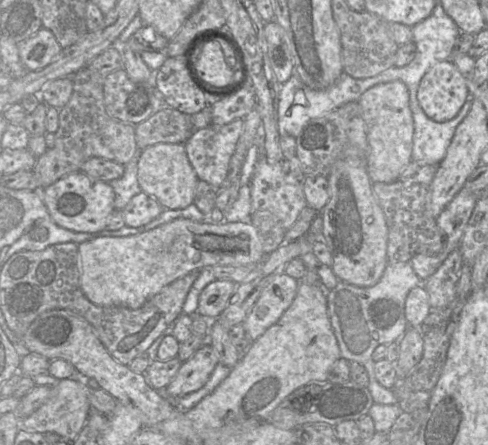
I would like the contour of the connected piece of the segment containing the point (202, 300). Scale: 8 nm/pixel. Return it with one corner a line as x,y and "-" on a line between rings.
214,280
199,296
197,312
206,317
218,318
227,307
239,284
232,280

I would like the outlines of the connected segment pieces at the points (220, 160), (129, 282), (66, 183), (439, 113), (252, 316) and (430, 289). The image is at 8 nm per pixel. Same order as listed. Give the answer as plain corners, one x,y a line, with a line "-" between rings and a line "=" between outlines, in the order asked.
235,119
225,125
209,125
206,128
193,132
191,137
184,143
188,160
197,174
199,180
210,184
218,189
224,182
230,159
235,151
236,143
242,133
243,119
=
177,218
168,223
162,224
152,230
125,237
97,237
95,239
87,240
78,245
80,255
80,287
89,301
93,304
108,307
108,306
120,306
129,309
141,308
148,300
158,294
165,286
169,285
173,281
189,274
193,270
202,270
208,266
215,265
231,265
240,266
251,263
259,263
268,254
265,254
263,250
263,244
257,229
252,224
246,224
242,222
235,223
220,223
213,224
207,222
197,222
186,218
=
81,171
64,176
41,189
40,193
53,221
60,227
75,232
95,233
105,230
108,218
115,209
115,192
112,186
92,179
=
451,59
428,69
417,90
421,109
429,119
438,123
453,119
468,98
465,80
=
285,272
274,276
242,323
247,341
253,343
274,325
296,297
299,281
=
455,249
435,273
423,282
431,308
444,308
454,300
462,266
461,253

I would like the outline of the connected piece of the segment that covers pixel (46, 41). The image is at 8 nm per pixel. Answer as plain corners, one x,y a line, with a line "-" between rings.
44,27
33,36
19,42
17,47
21,62
29,71
46,67
62,50
54,34

